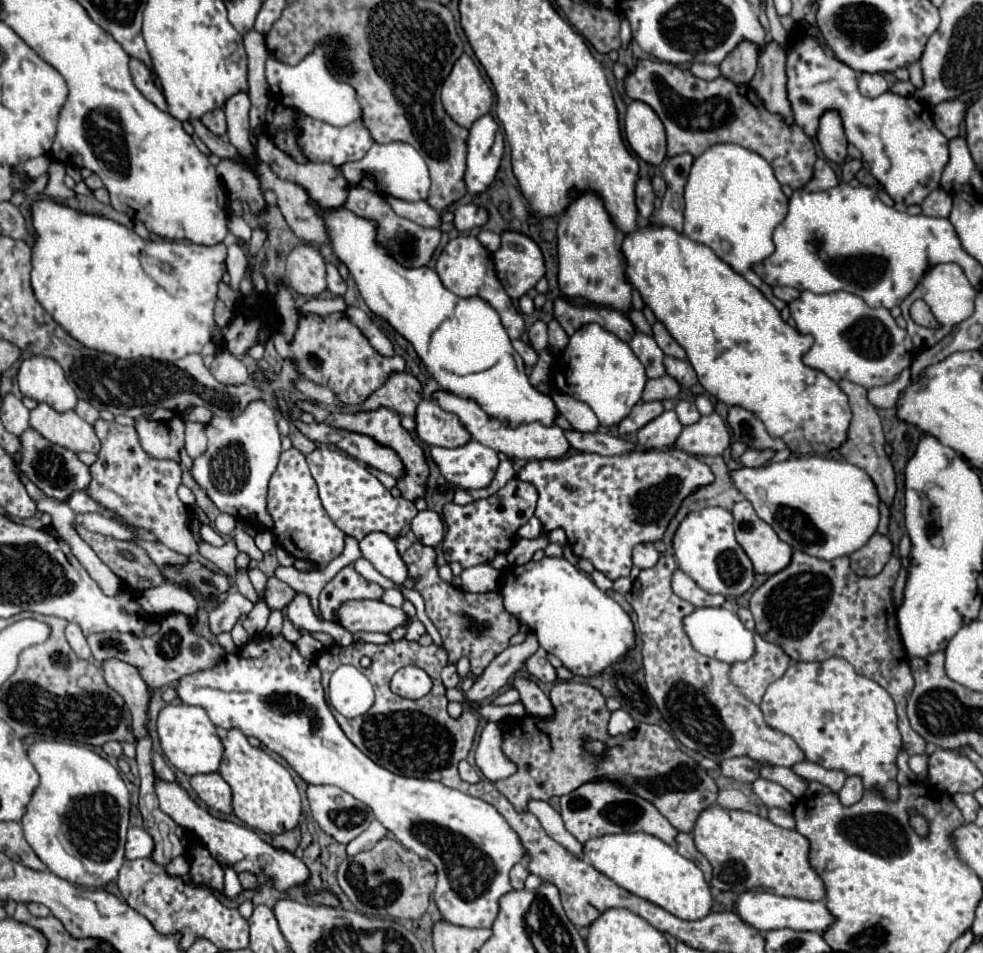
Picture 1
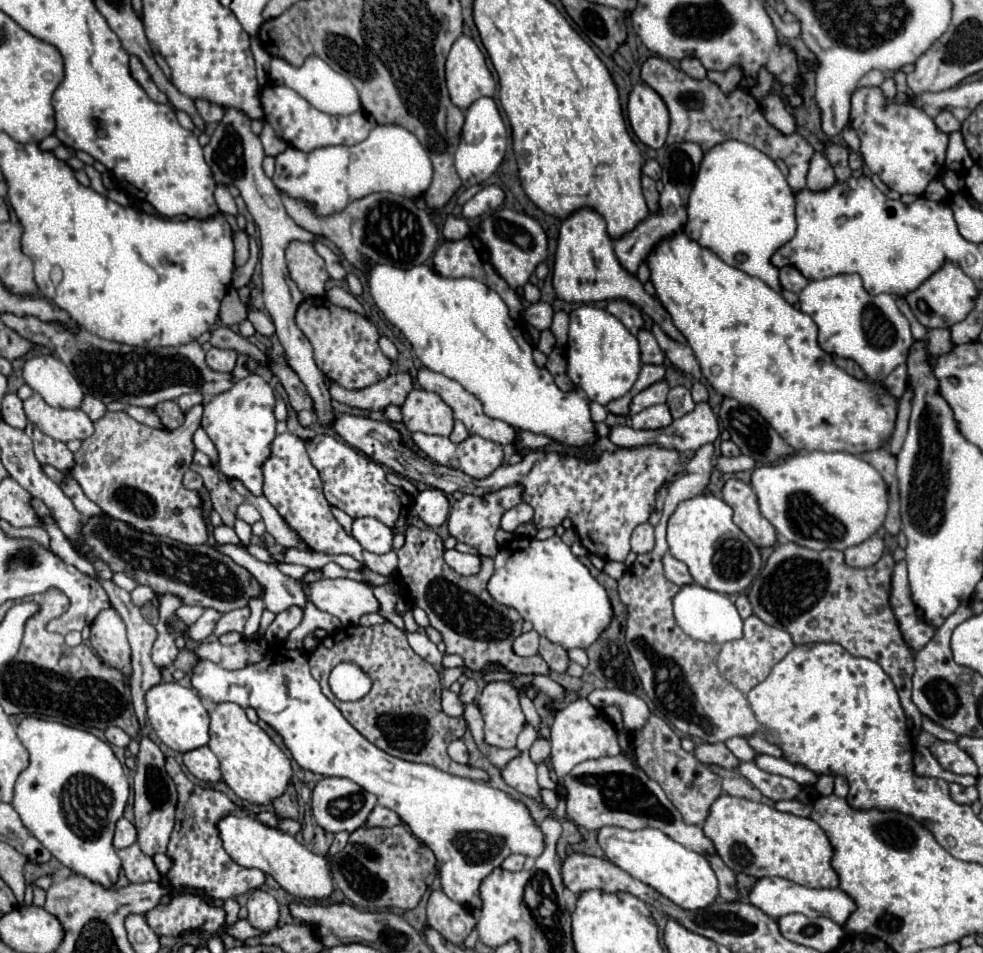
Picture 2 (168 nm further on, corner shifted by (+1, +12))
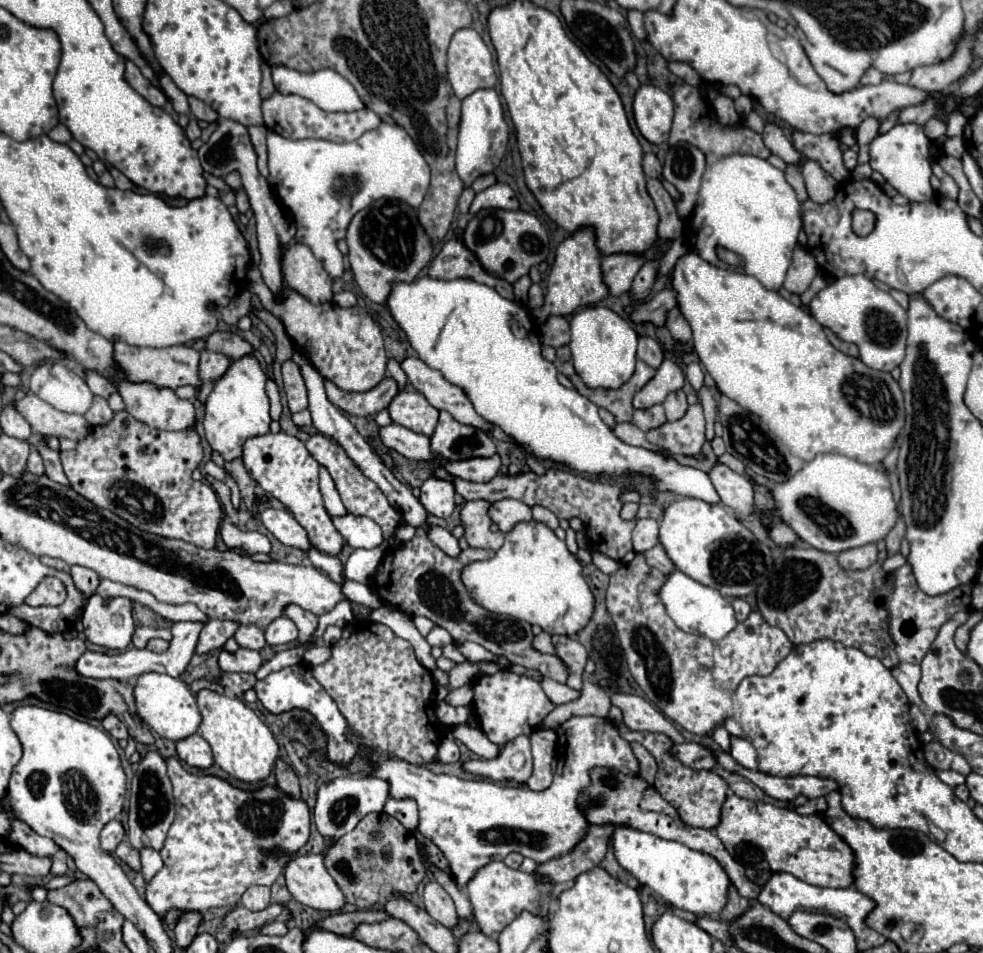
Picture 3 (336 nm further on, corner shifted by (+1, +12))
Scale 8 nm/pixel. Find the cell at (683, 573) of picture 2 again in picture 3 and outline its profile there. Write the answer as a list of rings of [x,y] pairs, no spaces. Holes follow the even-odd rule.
[[[656,544],[654,548],[650,548],[648,552],[644,552],[644,556],[646,556],[646,562],[648,562],[650,566],[658,568],[664,576],[670,576],[670,574],[676,570],[676,566],[672,564],[672,560],[670,560],[668,554],[664,552],[662,544]]]

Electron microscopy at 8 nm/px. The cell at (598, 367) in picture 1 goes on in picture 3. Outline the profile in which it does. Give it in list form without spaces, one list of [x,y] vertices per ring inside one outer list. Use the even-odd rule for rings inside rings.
[[[604,306],[582,308],[570,318],[570,334],[572,334],[570,350],[574,368],[588,388],[616,390],[630,380],[636,364],[638,334],[622,316]]]

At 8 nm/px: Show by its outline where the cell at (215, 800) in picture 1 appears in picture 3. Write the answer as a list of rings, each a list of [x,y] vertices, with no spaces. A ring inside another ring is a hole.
[[[192,734],[192,736],[176,742],[176,750],[178,750],[178,758],[192,768],[206,770],[214,764],[210,744],[198,734]]]

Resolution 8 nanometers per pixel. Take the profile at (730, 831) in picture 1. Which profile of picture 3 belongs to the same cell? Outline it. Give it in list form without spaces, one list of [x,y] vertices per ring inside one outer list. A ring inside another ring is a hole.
[[[728,794],[728,798],[722,804],[720,824],[716,826],[716,836],[722,840],[726,852],[744,868],[788,872],[808,884],[828,886],[828,888],[848,888],[854,882],[852,878],[854,854],[850,846],[820,816],[800,816],[788,808],[780,808],[768,802],[752,802],[736,794]]]

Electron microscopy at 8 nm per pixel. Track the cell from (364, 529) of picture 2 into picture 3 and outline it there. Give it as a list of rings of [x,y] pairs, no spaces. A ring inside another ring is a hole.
[[[346,514],[340,518],[332,518],[336,530],[344,536],[346,544],[352,548],[378,548],[384,542],[384,534],[380,526],[366,518],[366,516],[354,516]]]

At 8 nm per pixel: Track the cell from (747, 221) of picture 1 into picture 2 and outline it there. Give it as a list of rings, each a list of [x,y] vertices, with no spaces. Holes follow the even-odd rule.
[[[738,140],[722,142],[704,154],[700,172],[696,176],[696,184],[688,200],[688,222],[684,226],[684,232],[694,242],[720,256],[728,266],[738,268],[754,278],[760,278],[772,290],[782,292],[782,286],[778,282],[778,268],[770,262],[770,258],[780,246],[790,242],[796,234],[794,192],[790,190],[784,174],[778,170],[774,160],[768,158],[764,152]]]

